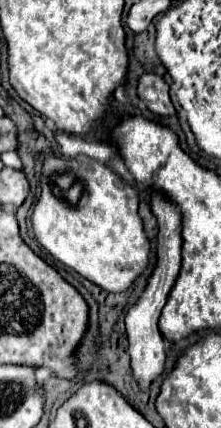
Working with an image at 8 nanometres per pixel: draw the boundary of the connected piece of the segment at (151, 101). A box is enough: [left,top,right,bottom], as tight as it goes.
[137,73,175,117]

